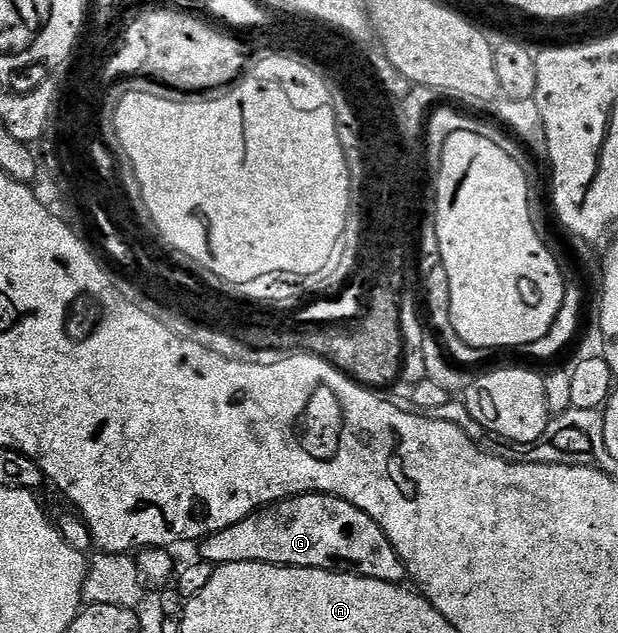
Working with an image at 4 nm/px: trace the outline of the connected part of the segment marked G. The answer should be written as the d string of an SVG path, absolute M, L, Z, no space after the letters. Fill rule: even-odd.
M304 492L301 496L289 496L285 500L276 500L257 511L247 514L235 526L219 530L200 541L200 559L214 566L231 562L259 562L260 564L277 564L281 568L318 568L332 572L354 572L356 576L375 578L379 582L391 582L404 585L407 580L403 558L391 546L391 538L383 534L379 522L371 518L359 506L347 502L338 496L328 496L326 492Z

